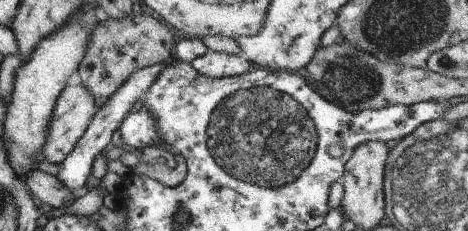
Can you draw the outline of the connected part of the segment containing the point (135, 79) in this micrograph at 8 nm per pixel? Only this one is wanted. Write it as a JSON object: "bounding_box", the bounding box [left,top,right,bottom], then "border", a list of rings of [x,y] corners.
{"bounding_box":[54,63,166,197],"border":[[[166,63],[145,66],[144,68],[137,69],[137,71],[130,73],[124,83],[100,105],[100,109],[98,109],[91,118],[87,129],[82,133],[82,136],[74,145],[71,153],[68,153],[68,156],[64,157],[64,160],[59,164],[54,177],[65,189],[68,189],[74,197],[87,191],[85,184],[87,183],[88,175],[91,173],[93,160],[100,155],[104,149],[109,147],[112,132],[122,122],[124,115],[131,112],[130,108],[134,105],[134,101],[147,91],[147,88],[158,76],[158,73],[163,69],[164,65],[166,65]]]}

